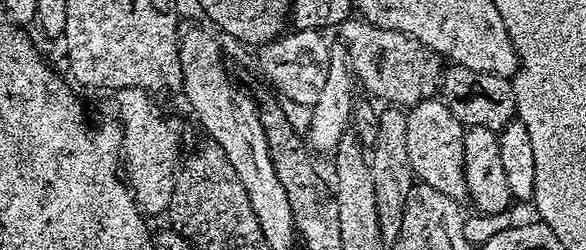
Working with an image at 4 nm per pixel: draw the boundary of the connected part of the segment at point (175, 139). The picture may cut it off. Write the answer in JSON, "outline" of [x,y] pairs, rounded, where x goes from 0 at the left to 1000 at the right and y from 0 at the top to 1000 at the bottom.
{"outline":[[[205,348],[196,380],[201,380],[195,412],[201,424],[198,476],[208,516],[205,620],[212,640],[213,712],[232,768],[244,848],[259,868],[275,844],[278,856],[290,824],[297,740],[305,712],[304,600],[311,588],[311,492],[297,460],[282,460],[247,348]]]}

